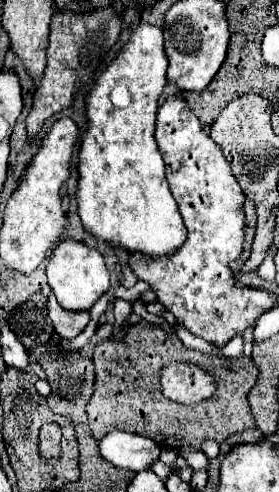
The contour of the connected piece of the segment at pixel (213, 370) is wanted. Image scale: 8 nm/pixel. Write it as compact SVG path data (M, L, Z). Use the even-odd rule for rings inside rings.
M138 322L124 330L120 340L108 338L94 350L96 384L94 394L88 404L88 424L92 436L98 440L104 432L128 430L132 434L150 436L160 448L196 448L202 442L216 440L222 444L228 436L242 432L244 428L254 428L254 418L248 408L248 384L256 382L258 368L254 364L244 364L244 358L228 362L222 358L210 358L196 350L186 350L176 338L166 332L156 334L148 322ZM136 330L140 334L136 336ZM172 362L186 362L202 368L216 378L216 394L206 400L204 406L184 406L174 400L164 398L160 392L160 372Z

